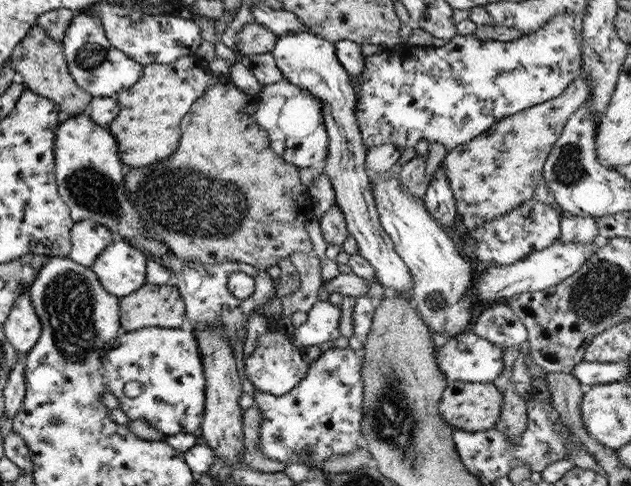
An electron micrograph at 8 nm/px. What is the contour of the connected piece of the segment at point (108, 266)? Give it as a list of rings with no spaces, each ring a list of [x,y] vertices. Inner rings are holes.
[[[116,238],[99,252],[90,268],[105,291],[121,298],[145,284],[146,259],[141,250]]]

